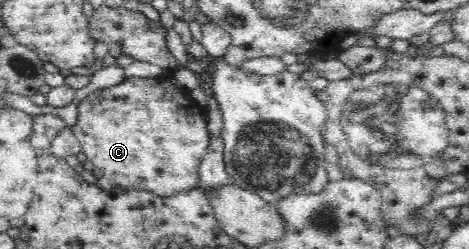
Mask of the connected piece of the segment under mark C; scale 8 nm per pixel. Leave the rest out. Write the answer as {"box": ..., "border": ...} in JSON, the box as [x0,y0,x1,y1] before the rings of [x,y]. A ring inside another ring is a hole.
{"box":[71,76,211,196],"border":[[[160,76],[144,79],[139,77],[126,77],[120,85],[96,90],[95,92],[90,93],[78,104],[77,109],[78,120],[74,126],[71,126],[71,129],[80,142],[81,152],[86,155],[87,159],[92,162],[95,168],[102,170],[102,176],[113,185],[120,185],[124,188],[147,190],[148,192],[154,193],[156,196],[174,196],[174,194],[188,192],[190,189],[197,188],[199,183],[199,166],[208,151],[211,137],[209,136],[207,122],[204,120],[204,117],[202,117],[202,108],[198,103],[190,99],[188,90],[174,85],[172,82],[169,82]]]}

